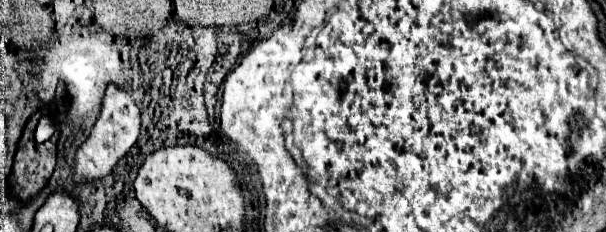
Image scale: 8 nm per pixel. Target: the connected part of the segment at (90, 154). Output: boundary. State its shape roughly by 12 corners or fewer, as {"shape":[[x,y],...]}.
{"shape":[[108,85],[94,131],[76,153],[76,181],[100,179],[130,151],[140,109]]}

